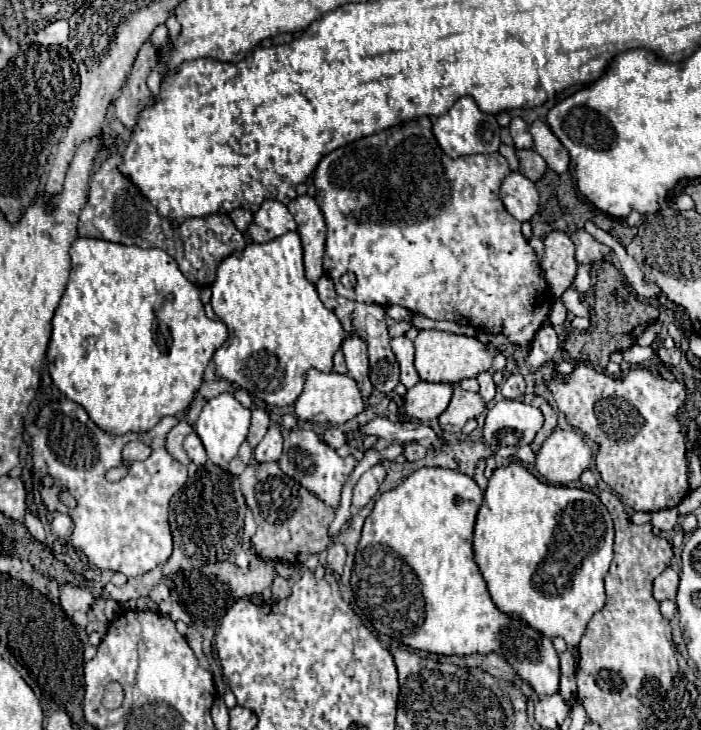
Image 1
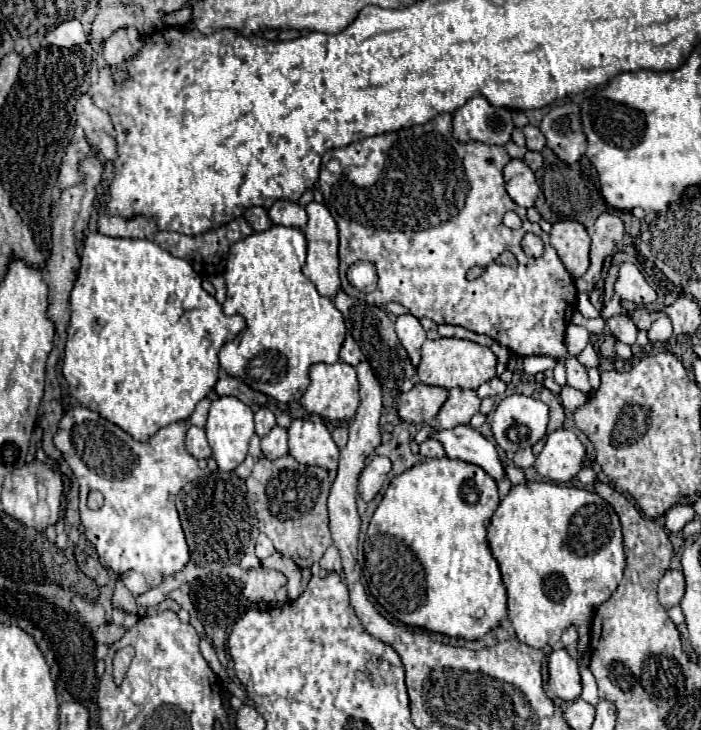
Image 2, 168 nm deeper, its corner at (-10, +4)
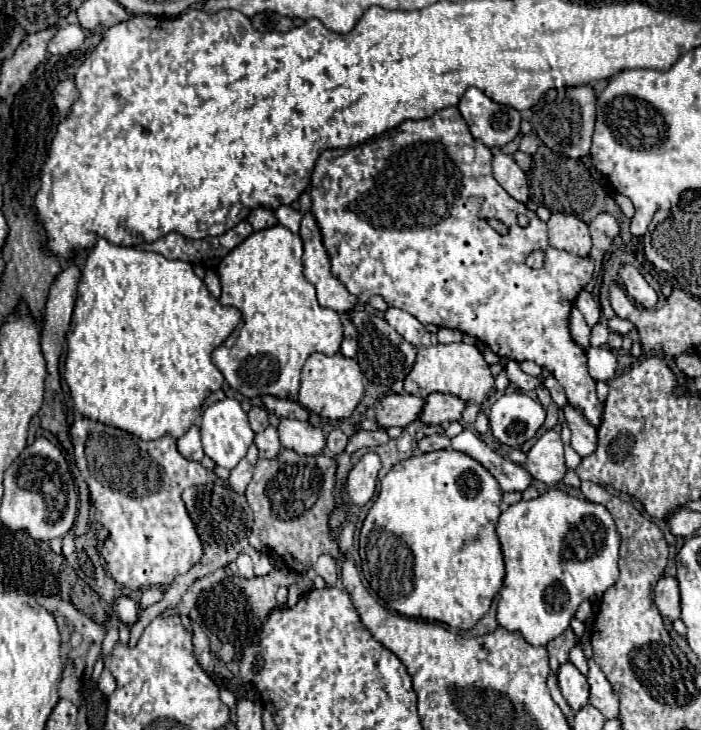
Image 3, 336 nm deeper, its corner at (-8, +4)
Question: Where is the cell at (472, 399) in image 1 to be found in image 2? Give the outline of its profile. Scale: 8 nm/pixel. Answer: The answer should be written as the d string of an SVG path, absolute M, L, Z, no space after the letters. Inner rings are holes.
M451 389L449 399L437 413L441 429L453 429L457 425L467 425L469 419L479 413L481 399L473 389Z

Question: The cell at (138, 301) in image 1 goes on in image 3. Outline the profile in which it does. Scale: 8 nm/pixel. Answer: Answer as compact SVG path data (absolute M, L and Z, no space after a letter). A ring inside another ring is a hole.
M99 239L95 243L95 247L91 249L87 263L83 267L81 273L81 281L79 281L79 293L77 293L77 301L75 301L75 309L73 309L73 321L71 321L71 329L67 333L67 361L65 361L65 381L71 389L71 397L75 403L75 409L93 421L123 429L127 433L133 433L145 441L149 439L159 439L163 435L171 435L175 439L179 439L199 417L201 417L201 407L207 399L209 393L221 389L223 385L223 375L221 371L211 363L211 353L215 347L219 347L229 335L231 331L237 327L241 319L241 313L235 307L225 307L221 305L205 287L205 283L193 273L193 267L185 261L171 261L165 259L159 253L151 253L151 251L141 251L135 247L117 247L111 245L107 239Z

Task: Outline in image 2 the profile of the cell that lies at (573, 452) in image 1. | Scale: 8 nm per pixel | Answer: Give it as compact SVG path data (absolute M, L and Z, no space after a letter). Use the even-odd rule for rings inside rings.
M557 429L547 437L543 451L537 455L535 469L545 479L567 483L581 471L585 455L587 447L575 431Z

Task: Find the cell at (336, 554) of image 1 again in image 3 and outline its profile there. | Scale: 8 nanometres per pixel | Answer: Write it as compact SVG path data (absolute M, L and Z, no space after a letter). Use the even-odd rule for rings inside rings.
M321 555L313 569L315 569L315 573L317 573L319 577L323 577L323 581L327 583L327 587L333 587L333 585L337 583L337 563L335 563L333 557Z

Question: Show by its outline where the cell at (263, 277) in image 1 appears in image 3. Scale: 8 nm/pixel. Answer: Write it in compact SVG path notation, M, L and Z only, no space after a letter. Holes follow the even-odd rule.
M275 225L263 231L251 233L241 245L237 245L219 265L221 279L221 305L237 307L241 321L235 331L213 351L213 363L223 373L231 389L245 397L273 395L279 399L295 399L299 393L299 375L307 357L315 351L333 355L343 341L343 323L339 313L325 309L317 303L313 285L303 277L303 241L283 225Z

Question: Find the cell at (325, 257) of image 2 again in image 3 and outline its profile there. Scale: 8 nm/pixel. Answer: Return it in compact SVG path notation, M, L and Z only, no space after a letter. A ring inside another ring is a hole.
M311 213L303 215L301 231L303 239L303 273L307 281L317 289L317 299L321 307L333 309L337 313L347 313L357 307L357 297L353 297L331 273L329 255L325 253L321 231L313 221Z

